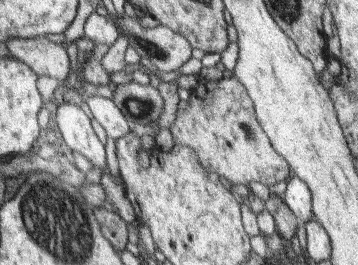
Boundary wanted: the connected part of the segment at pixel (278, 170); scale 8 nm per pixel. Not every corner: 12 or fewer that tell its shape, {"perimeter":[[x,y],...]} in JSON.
{"perimeter":[[234,76],[190,89],[169,128],[203,168],[271,189],[290,165]]}

